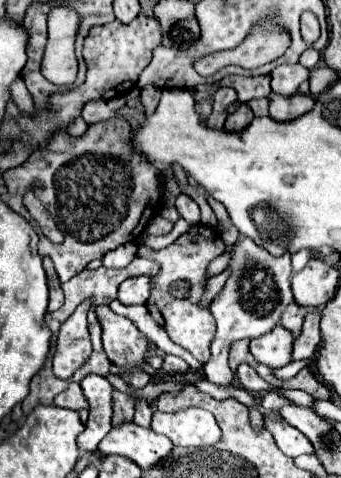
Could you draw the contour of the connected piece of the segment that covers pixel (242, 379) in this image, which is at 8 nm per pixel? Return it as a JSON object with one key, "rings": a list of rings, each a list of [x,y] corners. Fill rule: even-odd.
{"rings":[[[246,363],[239,364],[239,368],[237,368],[237,380],[239,380],[239,384],[241,384],[245,390],[251,390],[251,392],[269,392],[269,390],[273,390],[273,392],[279,392],[279,394],[281,394],[279,388],[273,388],[271,384],[267,384],[267,382]]]}

